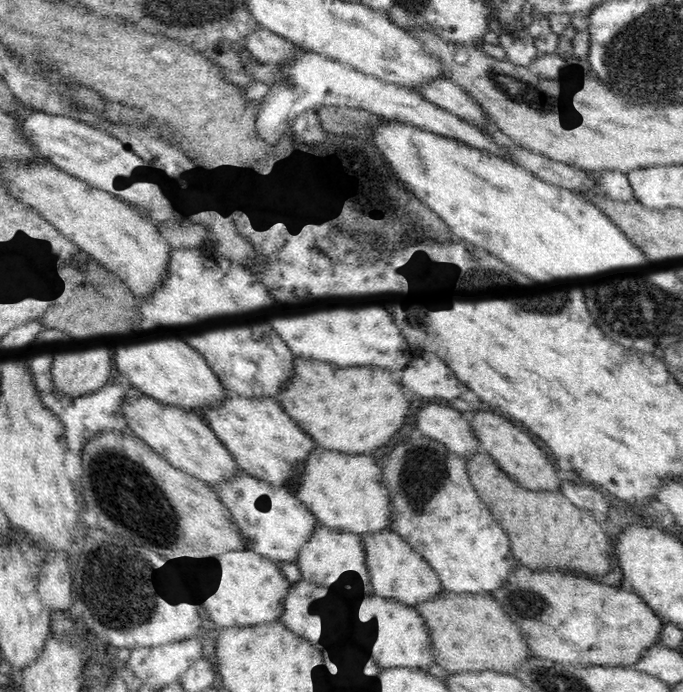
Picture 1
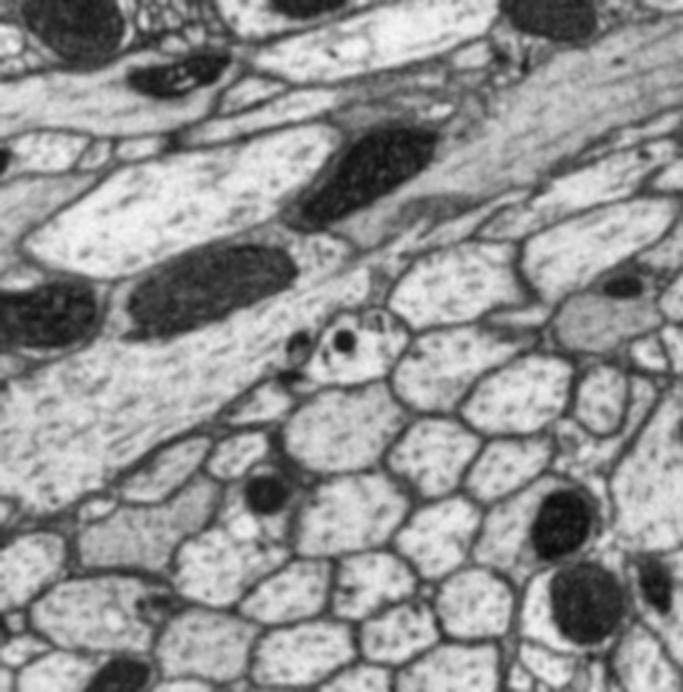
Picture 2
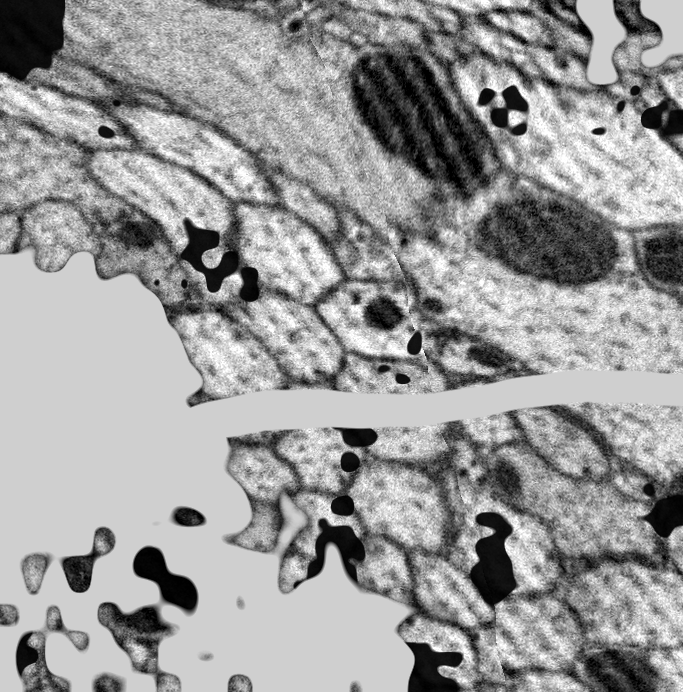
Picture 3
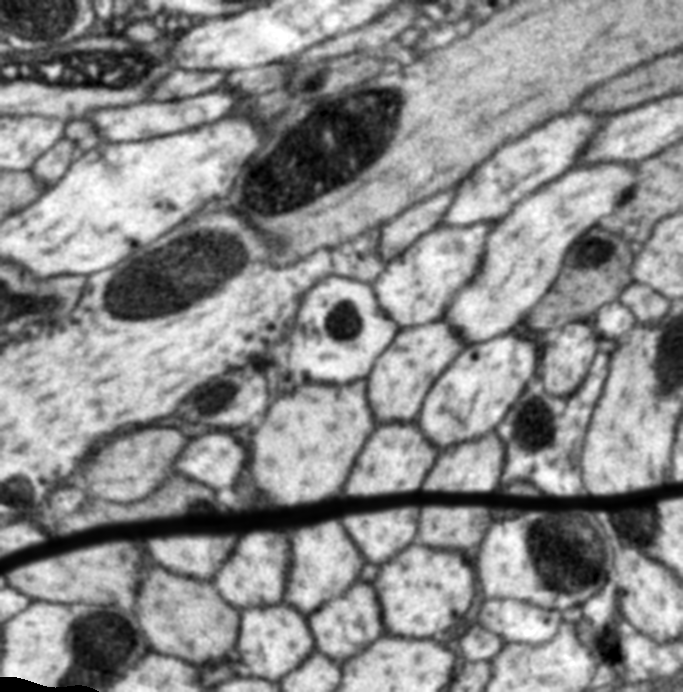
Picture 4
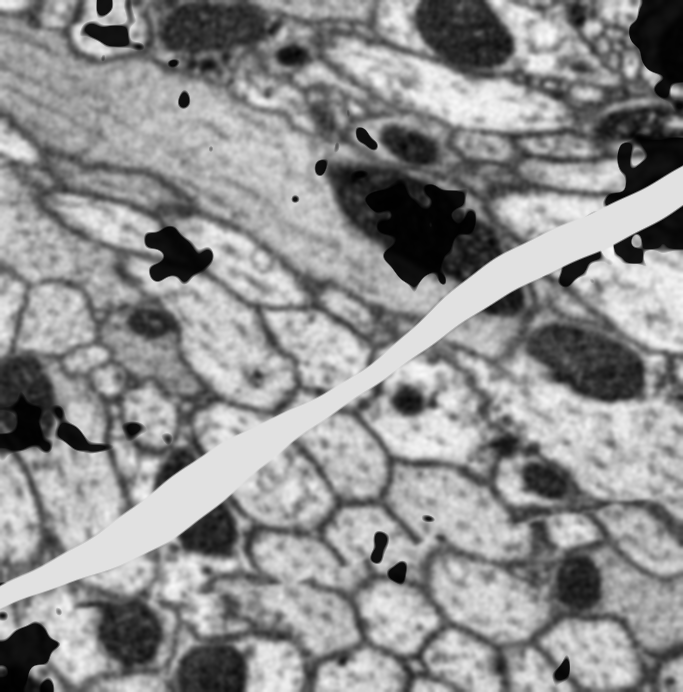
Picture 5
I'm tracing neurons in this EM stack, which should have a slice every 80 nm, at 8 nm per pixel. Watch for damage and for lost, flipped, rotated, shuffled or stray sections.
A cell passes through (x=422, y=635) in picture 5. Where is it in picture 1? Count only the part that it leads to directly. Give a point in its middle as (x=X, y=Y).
(x=279, y=526)

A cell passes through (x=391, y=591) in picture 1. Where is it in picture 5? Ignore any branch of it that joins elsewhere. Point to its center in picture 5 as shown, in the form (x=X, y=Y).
(x=532, y=675)

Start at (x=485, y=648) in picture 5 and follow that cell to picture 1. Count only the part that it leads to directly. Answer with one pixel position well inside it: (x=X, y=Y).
(x=342, y=561)

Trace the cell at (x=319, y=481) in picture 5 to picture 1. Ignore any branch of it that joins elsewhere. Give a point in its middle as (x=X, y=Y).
(x=149, y=353)

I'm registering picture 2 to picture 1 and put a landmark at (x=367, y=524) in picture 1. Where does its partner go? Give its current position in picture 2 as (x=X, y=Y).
(x=343, y=544)

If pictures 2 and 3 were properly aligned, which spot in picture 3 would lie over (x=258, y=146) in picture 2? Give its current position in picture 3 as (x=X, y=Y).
(x=504, y=75)

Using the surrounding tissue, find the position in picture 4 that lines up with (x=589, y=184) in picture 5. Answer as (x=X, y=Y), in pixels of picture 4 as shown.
(x=140, y=130)

